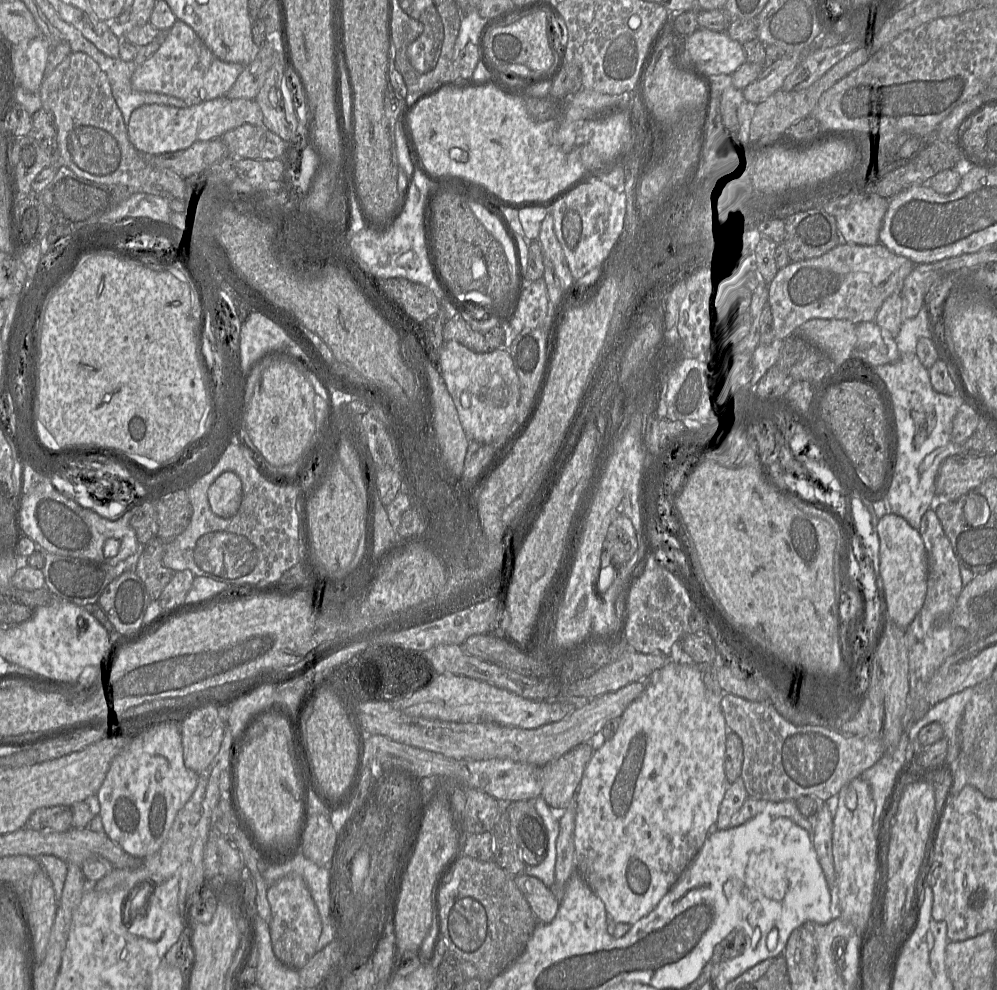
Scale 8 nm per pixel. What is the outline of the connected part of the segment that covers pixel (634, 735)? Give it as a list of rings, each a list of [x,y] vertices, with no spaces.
[[[667,662],[649,677],[649,685],[620,716],[620,725],[615,735],[596,749],[589,760],[575,793],[575,852],[576,870],[602,900],[608,917],[616,922],[633,925],[648,915],[676,883],[683,871],[704,844],[717,820],[719,806],[730,784],[725,775],[724,761],[728,727],[720,706],[721,697],[711,694],[702,679],[701,672],[694,663]]]

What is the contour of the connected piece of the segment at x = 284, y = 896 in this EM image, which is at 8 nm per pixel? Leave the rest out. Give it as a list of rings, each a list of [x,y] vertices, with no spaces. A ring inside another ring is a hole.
[[[288,875],[269,886],[267,899],[271,908],[269,927],[274,954],[285,967],[299,970],[316,953],[322,932],[317,907],[299,875]]]

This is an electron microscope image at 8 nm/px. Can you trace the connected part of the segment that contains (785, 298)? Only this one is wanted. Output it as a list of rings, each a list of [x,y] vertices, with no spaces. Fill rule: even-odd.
[[[841,243],[820,257],[790,262],[778,270],[768,287],[775,338],[784,340],[792,337],[803,323],[815,318],[847,320],[854,324],[874,321],[883,302],[900,292],[904,280],[915,266],[909,259],[890,252],[880,243],[871,246]]]

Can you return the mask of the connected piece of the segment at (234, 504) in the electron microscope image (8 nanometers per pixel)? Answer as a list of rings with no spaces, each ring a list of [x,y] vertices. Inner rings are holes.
[[[232,471],[220,474],[208,489],[207,497],[214,514],[222,518],[234,516],[242,502],[242,482]]]

